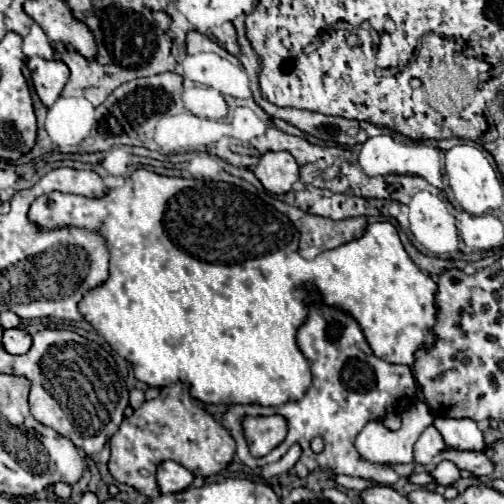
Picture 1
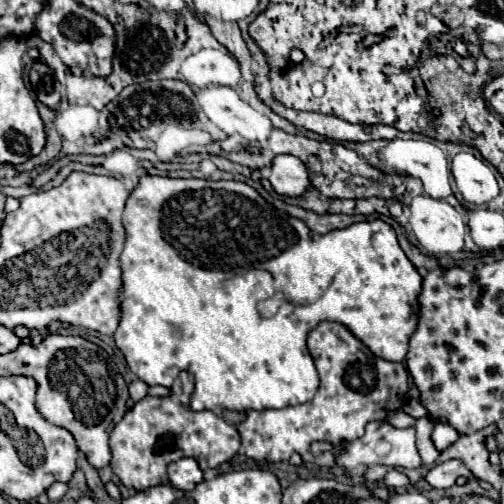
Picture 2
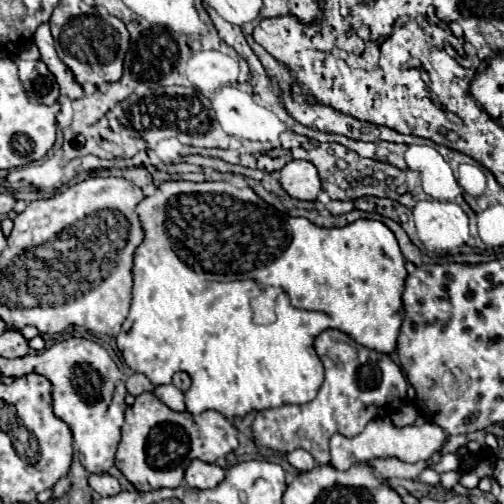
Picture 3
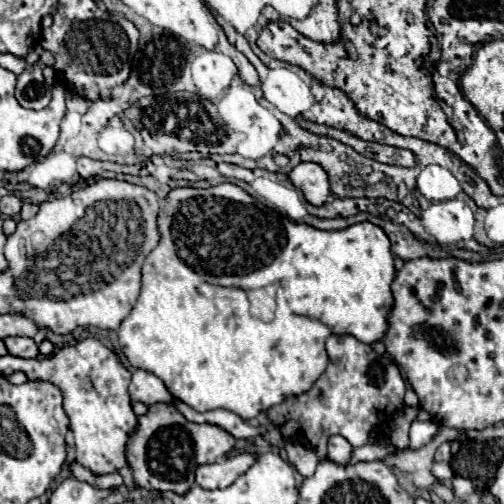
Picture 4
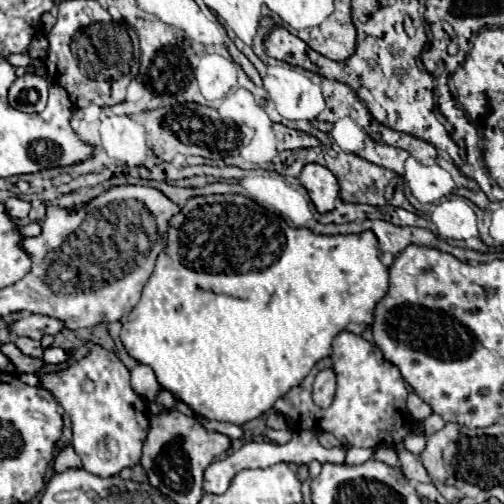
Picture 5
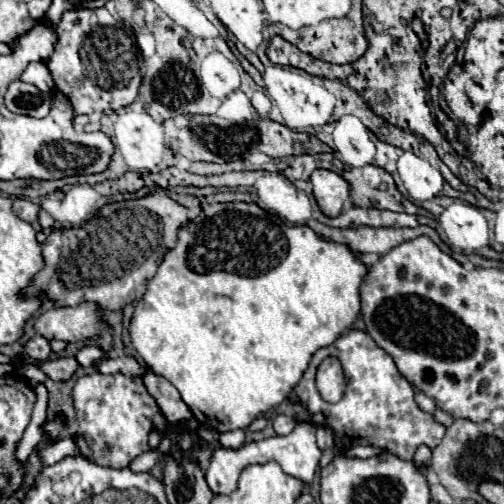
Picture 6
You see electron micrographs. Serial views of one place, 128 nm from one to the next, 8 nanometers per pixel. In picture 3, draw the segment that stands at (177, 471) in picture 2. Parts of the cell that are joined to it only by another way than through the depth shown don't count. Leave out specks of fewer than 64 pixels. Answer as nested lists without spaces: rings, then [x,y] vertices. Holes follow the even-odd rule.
[[[192,460],[188,468],[184,470],[184,482],[190,488],[206,490],[206,488],[216,488],[224,478],[224,468],[202,462],[202,460]]]

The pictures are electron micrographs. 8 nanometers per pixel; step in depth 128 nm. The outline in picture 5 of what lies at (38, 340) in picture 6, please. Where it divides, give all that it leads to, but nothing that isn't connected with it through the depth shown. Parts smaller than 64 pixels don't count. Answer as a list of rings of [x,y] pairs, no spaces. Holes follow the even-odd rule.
[[[16,338],[14,344],[22,350],[22,354],[26,354],[26,356],[34,356],[34,358],[42,358],[44,348],[40,346],[40,342],[36,342],[36,340],[28,340],[28,338]]]

